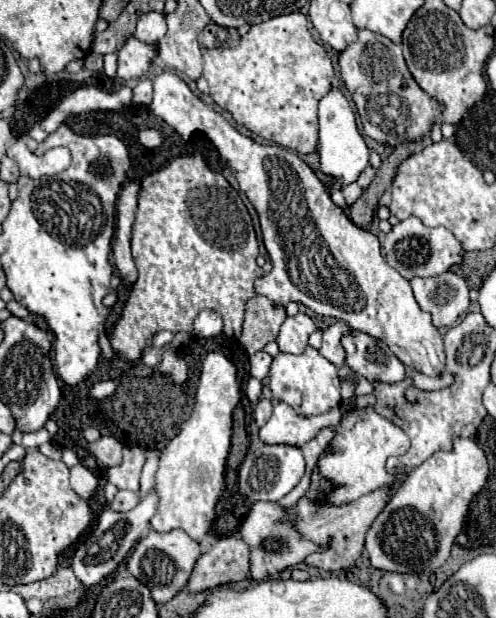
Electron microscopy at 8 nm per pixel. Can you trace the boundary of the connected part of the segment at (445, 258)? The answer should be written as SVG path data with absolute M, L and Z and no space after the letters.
M407 218L385 234L383 250L389 266L393 266L405 280L415 276L439 276L451 266L463 262L463 248L447 228L429 228L417 218Z

